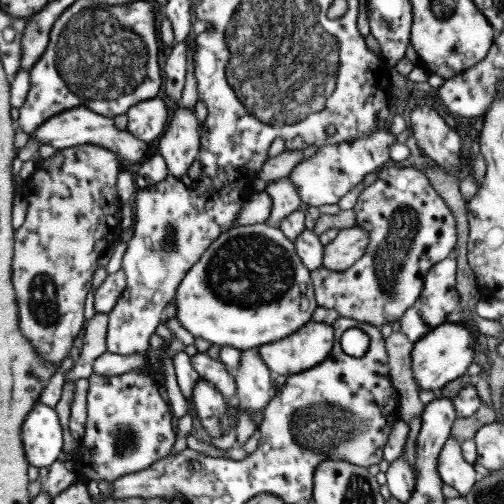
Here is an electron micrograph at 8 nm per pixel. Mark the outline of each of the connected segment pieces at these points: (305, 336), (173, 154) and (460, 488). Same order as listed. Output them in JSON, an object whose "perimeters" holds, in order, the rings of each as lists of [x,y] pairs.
{"perimeters":[[[[311,320],[291,336],[270,344],[260,345],[258,352],[260,353],[260,360],[264,361],[264,364],[268,366],[268,370],[279,375],[290,376],[317,367],[320,362],[328,357],[334,343],[335,336],[332,325]]],[[[180,106],[176,109],[172,121],[159,137],[158,153],[164,158],[170,176],[181,179],[184,174],[187,174],[190,165],[198,160],[201,147],[200,144],[200,131],[201,126],[198,125],[194,110],[191,108],[184,108]]],[[[448,437],[438,457],[438,472],[442,482],[456,489],[461,497],[471,492],[480,474],[474,470],[474,464],[468,463],[462,456],[460,441]]]]}

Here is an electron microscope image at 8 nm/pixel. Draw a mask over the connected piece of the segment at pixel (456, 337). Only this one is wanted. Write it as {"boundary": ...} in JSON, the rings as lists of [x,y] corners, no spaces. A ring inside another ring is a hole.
{"boundary":[[[444,322],[433,328],[427,335],[413,343],[412,377],[420,390],[434,391],[443,389],[448,383],[467,374],[470,364],[475,361],[473,336],[460,322]]]}

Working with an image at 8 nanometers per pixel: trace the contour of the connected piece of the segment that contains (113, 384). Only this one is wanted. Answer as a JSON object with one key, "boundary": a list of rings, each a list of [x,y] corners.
{"boundary":[[[133,371],[119,376],[93,373],[88,378],[86,408],[86,434],[80,441],[80,459],[74,461],[74,472],[77,469],[84,482],[106,480],[111,483],[171,454],[177,436],[174,417],[150,376]]]}

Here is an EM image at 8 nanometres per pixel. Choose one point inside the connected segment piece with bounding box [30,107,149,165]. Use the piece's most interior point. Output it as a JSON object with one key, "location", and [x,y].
{"location":[78,126]}

